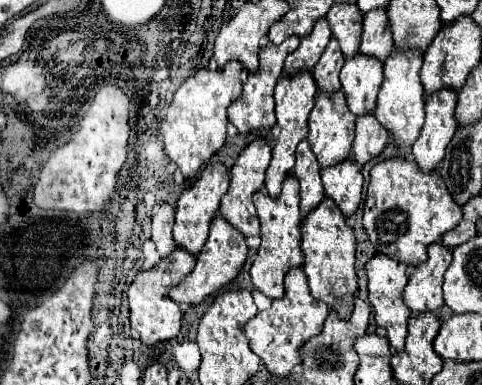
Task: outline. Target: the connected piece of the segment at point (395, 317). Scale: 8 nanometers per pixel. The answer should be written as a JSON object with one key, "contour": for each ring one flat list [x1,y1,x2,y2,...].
{"contour":[[376,254,368,264,366,264,366,274,368,274,368,298,370,304,374,306,376,312,376,324,386,328,386,338,390,340,390,346,394,352,402,352,404,348,404,338,406,338,406,326,410,318,410,308,406,308,402,300,402,290,408,282,408,266,402,264,400,260,392,260,388,256]]}

